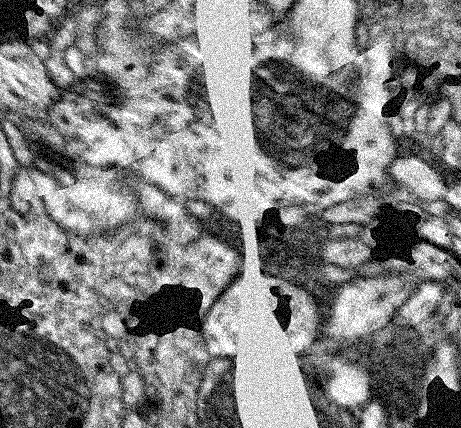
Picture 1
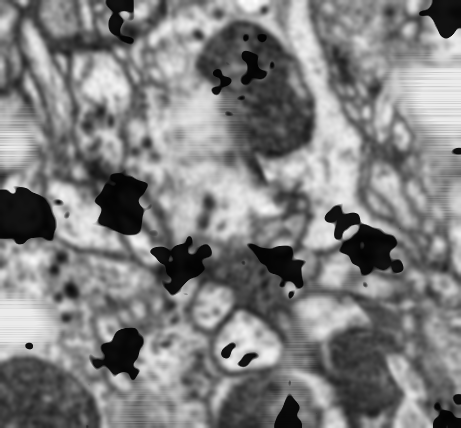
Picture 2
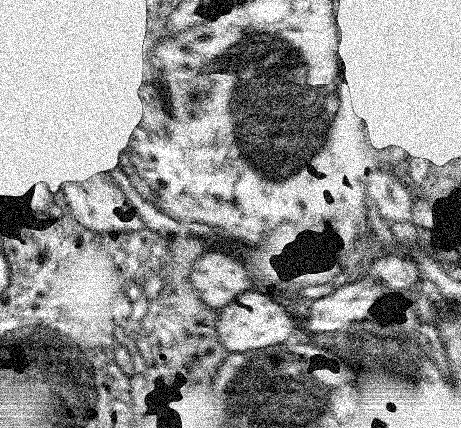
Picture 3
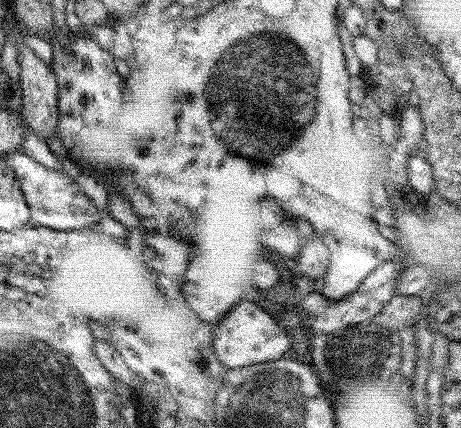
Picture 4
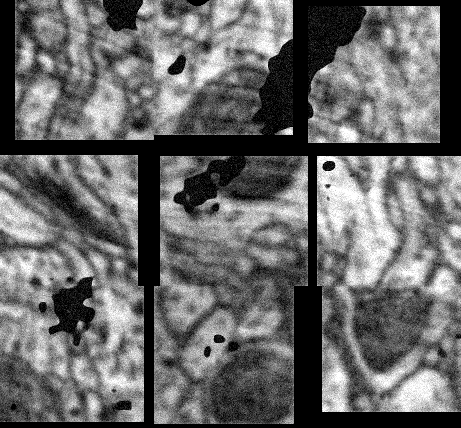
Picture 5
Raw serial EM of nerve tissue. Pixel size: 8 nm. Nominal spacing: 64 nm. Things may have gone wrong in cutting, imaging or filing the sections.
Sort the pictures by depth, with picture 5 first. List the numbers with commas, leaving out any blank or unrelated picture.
5, 4, 2, 3, 1

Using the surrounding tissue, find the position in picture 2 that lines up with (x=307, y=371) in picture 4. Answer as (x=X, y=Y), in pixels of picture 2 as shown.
(x=314, y=381)

